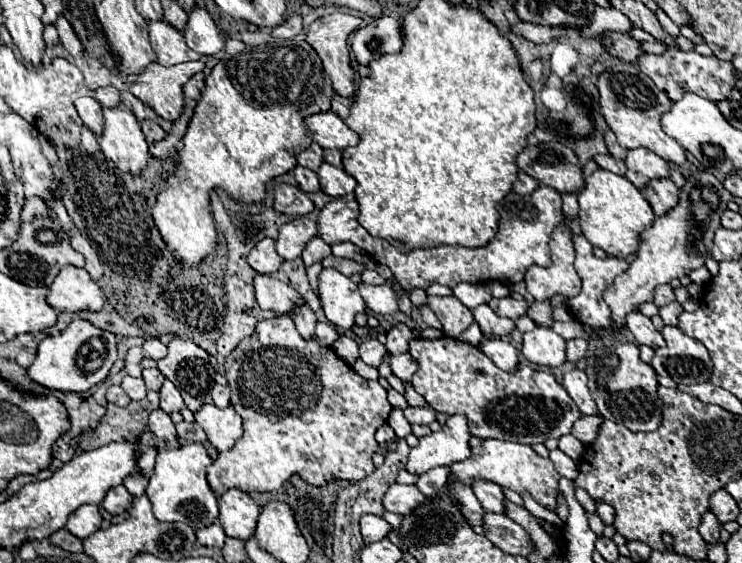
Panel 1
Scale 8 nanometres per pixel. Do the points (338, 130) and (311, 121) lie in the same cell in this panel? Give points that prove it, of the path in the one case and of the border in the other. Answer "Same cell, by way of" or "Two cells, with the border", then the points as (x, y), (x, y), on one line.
Same cell, by way of (324, 131)

